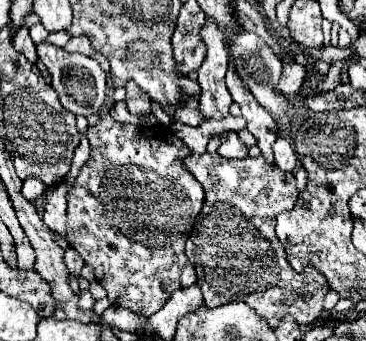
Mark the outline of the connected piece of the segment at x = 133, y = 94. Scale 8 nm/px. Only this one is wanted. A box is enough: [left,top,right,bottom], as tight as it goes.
[125,81,151,115]

